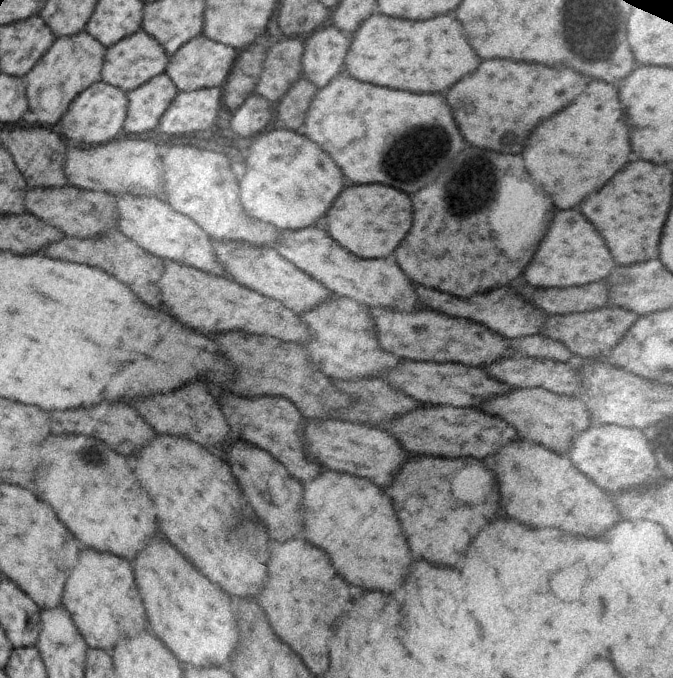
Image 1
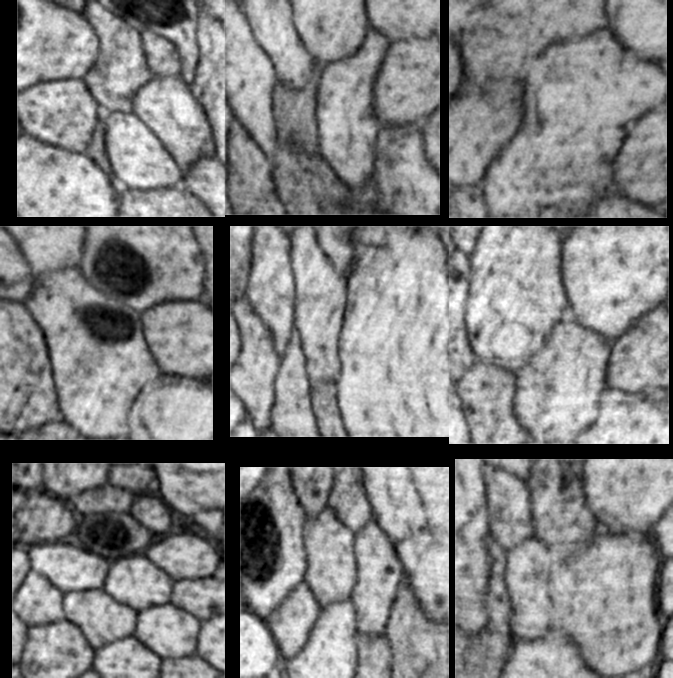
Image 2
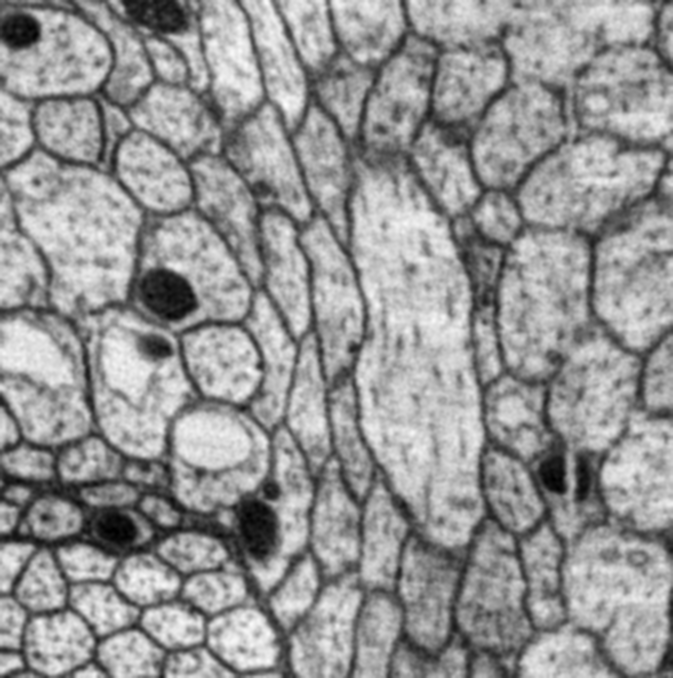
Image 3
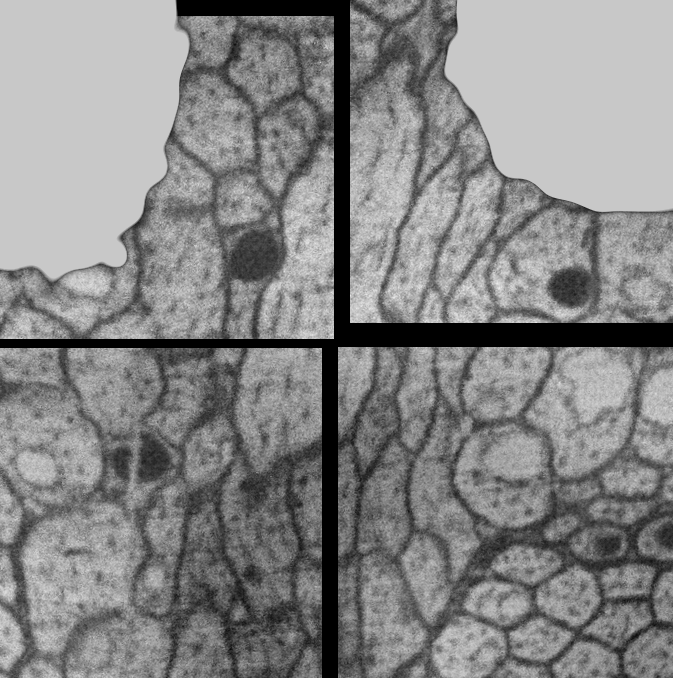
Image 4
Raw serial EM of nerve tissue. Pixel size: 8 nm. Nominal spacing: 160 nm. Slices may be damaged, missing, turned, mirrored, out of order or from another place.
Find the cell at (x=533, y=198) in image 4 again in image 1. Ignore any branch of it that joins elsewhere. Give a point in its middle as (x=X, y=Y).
(x=379, y=282)

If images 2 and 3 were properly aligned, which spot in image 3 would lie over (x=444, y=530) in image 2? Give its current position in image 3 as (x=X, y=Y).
(x=451, y=532)

